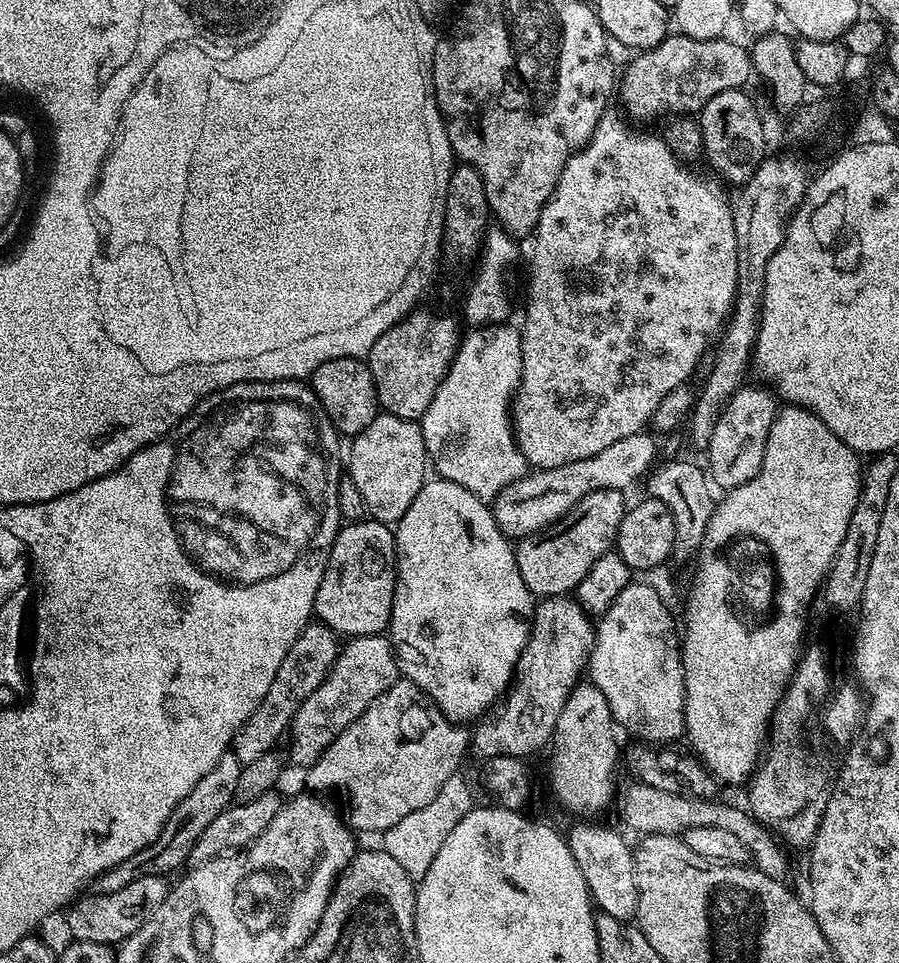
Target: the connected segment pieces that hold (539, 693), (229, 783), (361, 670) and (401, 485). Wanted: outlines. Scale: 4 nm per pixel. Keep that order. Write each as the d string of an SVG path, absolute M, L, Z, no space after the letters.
M568 594L543 597L535 605L528 644L516 663L516 674L503 697L504 705L502 700L500 713L489 722L488 728L471 733L471 751L476 751L480 758L528 758L539 748L547 749L552 735L556 733L558 714L562 714L566 698L581 679L580 671L583 668L585 671L589 663L593 643L594 620L579 600Z
M225 754L223 758L178 802L178 806L168 816L164 823L164 829L158 834L158 838L152 844L148 844L141 852L135 852L129 860L118 862L111 870L104 873L102 877L103 887L107 891L120 890L122 886L128 886L143 876L164 876L172 872L183 860L187 861L192 855L192 848L202 838L202 830L218 818L236 799L236 787L238 786L238 774L242 765L238 757Z
M387 635L357 636L345 644L348 645L337 651L334 666L318 690L311 692L302 702L286 733L288 756L301 770L311 768L316 759L336 741L338 734L342 734L342 730L358 719L374 698L382 695L398 679L396 653Z
M378 414L372 419L370 426L366 426L366 430L351 437L349 444L352 445L349 448L347 445L346 448L346 472L354 482L354 486L358 486L358 494L362 494L367 515L383 524L395 525L404 517L406 510L410 510L414 498L426 482L424 471L430 468L430 453L419 423L397 416Z

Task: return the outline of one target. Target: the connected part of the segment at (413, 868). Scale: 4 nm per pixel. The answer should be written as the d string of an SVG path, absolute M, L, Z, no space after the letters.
M457 774L446 778L444 785L422 806L422 810L414 810L414 814L406 814L406 818L398 818L394 826L390 826L382 834L382 850L406 870L406 874L413 882L423 880L426 870L430 870L434 858L438 858L438 850L442 850L442 842L458 826L458 822L467 812L472 811L474 801L472 801L472 792L468 789L468 784L462 778L463 775Z

